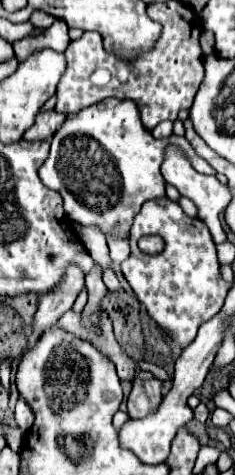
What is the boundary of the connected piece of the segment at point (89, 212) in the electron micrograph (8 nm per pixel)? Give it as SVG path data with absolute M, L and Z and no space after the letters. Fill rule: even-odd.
M110 97L64 121L50 143L50 157L38 173L50 189L56 189L64 197L64 211L72 221L94 225L106 237L126 239L142 203L166 197L160 165L168 143L184 147L186 156L199 173L216 175L216 171L196 154L186 137L152 137L152 133L144 129L138 107L132 101Z

